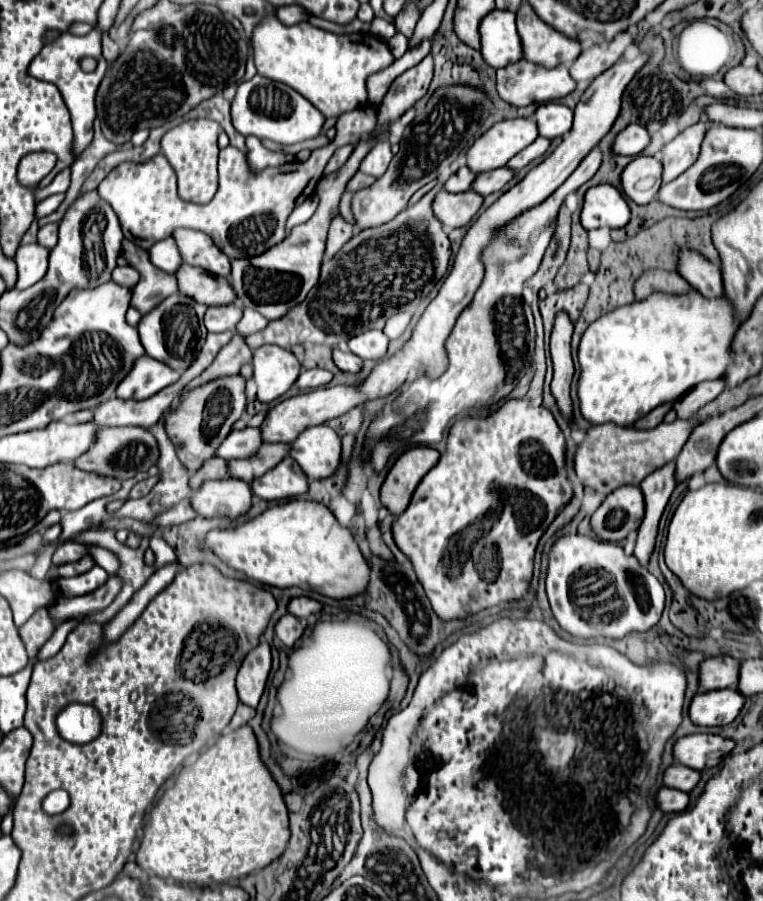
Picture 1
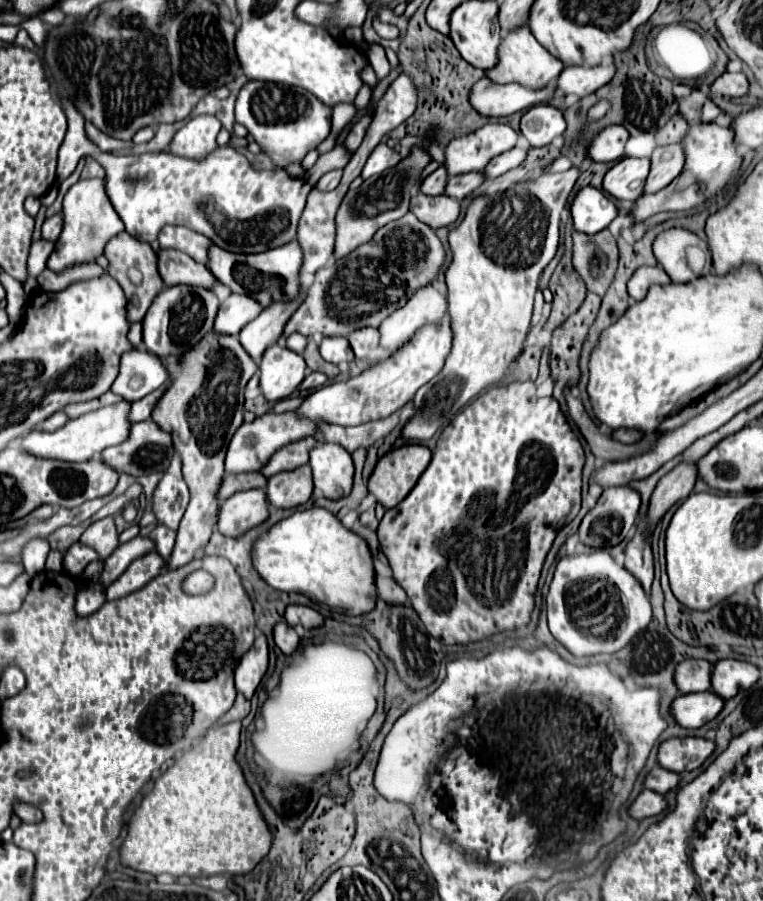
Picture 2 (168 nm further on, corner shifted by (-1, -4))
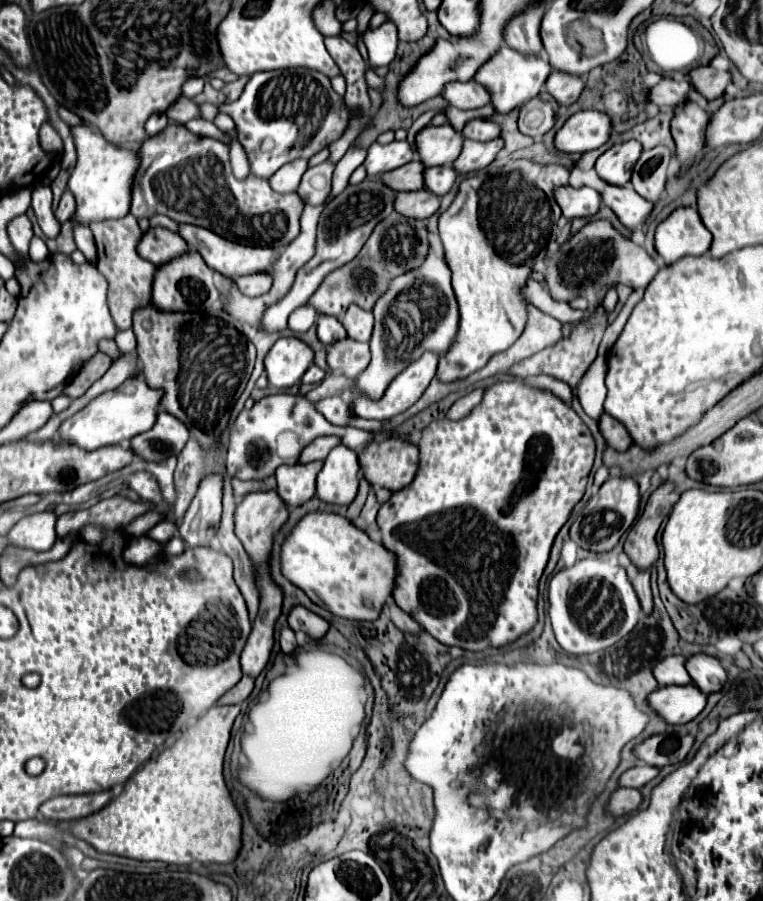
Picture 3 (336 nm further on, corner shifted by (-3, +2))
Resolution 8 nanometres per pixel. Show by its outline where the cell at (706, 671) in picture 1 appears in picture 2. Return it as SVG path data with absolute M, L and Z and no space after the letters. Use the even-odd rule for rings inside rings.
M686 659L676 667L676 685L682 693L700 693L710 691L710 675L714 671L714 665L704 659Z

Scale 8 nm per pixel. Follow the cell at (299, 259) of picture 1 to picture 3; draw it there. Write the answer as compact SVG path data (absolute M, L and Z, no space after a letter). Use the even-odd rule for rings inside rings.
M180 225L180 237L196 247L206 265L224 277L270 271L272 249L238 245L196 225Z

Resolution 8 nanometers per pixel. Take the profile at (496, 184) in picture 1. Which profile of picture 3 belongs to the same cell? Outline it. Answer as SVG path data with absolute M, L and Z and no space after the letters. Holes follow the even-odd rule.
M450 165L424 169L424 189L428 189L430 193L434 193L438 197L442 197L450 191L454 179L456 179L456 171Z

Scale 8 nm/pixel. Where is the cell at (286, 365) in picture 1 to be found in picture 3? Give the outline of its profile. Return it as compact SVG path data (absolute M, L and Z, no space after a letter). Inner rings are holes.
M280 337L266 357L266 373L270 385L284 389L300 381L302 373L310 367L314 351L298 337Z

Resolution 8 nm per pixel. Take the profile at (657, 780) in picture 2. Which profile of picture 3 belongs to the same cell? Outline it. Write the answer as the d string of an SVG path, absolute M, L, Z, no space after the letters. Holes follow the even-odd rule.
M634 765L632 769L624 771L618 779L618 785L620 787L634 787L634 789L640 789L642 785L646 785L650 779L654 779L658 775L658 769L656 767L650 767L650 765Z

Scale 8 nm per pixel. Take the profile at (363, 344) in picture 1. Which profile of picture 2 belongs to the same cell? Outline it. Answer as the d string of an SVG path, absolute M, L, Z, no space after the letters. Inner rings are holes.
M364 327L364 329L358 329L358 331L350 333L348 341L350 341L352 351L356 353L356 357L358 359L366 359L370 351L378 349L378 345L380 345L380 333L378 333L378 329Z

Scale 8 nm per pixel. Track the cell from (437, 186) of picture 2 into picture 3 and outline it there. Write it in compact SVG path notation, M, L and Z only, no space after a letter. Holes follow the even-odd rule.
M414 159L408 165L402 165L398 169L382 173L380 181L384 181L384 185L388 185L390 189L396 189L396 193L418 191L418 189L424 189L422 171L424 171L424 165L418 159Z

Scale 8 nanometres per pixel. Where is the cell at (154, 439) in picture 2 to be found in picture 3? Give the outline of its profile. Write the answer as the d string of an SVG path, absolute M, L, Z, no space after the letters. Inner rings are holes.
M158 411L156 425L146 433L136 435L130 441L130 447L144 461L162 461L170 455L178 455L188 437L188 427L180 419L172 417L168 411Z

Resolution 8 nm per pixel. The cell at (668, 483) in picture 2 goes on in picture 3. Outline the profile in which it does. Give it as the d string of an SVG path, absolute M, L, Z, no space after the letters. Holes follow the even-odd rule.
M666 481L658 487L646 503L642 517L636 521L636 529L630 529L624 541L624 553L638 569L652 569L658 559L658 545L656 533L660 529L662 519L670 513L672 505L666 501L666 495L672 493L672 483Z

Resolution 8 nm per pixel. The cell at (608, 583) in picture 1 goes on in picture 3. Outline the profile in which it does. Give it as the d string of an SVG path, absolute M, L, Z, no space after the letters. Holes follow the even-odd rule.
M582 559L574 567L558 571L550 581L548 595L550 595L548 613L550 613L550 621L552 621L556 641L570 655L594 653L594 651L602 651L602 649L614 645L624 635L628 635L636 627L638 619L642 617L640 601L638 601L638 597L634 593L632 583L628 581L626 571L620 565L602 561L602 559Z

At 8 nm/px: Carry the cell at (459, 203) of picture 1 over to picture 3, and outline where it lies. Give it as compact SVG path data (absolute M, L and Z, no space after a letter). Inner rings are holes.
M426 189L412 193L398 193L394 201L394 211L412 219L428 219L432 213L438 211L438 207L440 207L438 197Z

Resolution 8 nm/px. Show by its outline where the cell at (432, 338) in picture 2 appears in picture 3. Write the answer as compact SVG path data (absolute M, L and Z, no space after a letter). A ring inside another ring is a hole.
M424 353L418 361L410 363L408 369L404 369L404 371L402 371L402 373L390 383L390 387L386 389L386 393L384 393L382 399L378 399L378 401L370 401L368 397L356 393L354 387L350 387L350 389L344 393L344 399L346 399L348 403L352 401L354 411L356 411L358 417L364 417L364 419L378 419L378 421L384 421L384 419L396 417L396 415L404 413L408 407L412 407L412 405L422 397L424 389L430 385L432 377L436 375L436 365L438 365L438 357L436 357L436 353Z

